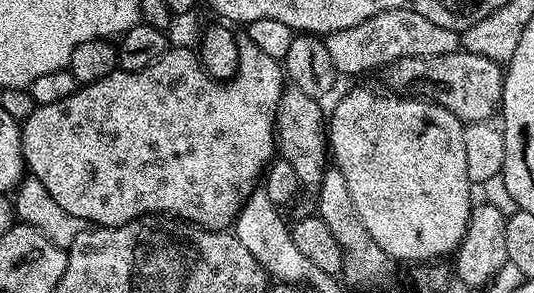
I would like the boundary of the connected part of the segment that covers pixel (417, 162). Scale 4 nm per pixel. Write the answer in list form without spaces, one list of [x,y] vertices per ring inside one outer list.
[[[351,89],[335,105],[335,110],[329,113],[329,151],[333,156],[336,168],[345,175],[345,183],[349,186],[349,195],[353,195],[353,203],[357,207],[357,215],[361,215],[361,223],[365,223],[365,231],[373,235],[373,243],[385,251],[388,258],[399,261],[415,261],[414,263],[431,263],[443,256],[454,254],[458,249],[461,239],[465,235],[467,220],[473,208],[471,192],[473,186],[469,179],[469,171],[465,171],[465,135],[463,134],[464,122],[453,115],[445,107],[441,107],[438,100],[420,99],[415,95],[390,95],[374,93],[371,89]]]

